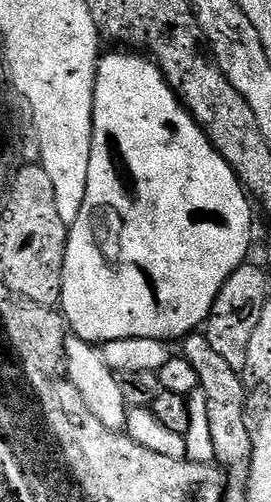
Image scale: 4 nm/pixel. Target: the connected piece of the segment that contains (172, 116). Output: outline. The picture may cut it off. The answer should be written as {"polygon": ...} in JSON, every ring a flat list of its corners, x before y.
{"polygon":[[134,51,114,52,118,53,103,52,98,58,92,99,92,155,88,159,88,191,84,191,84,207,80,207,76,223,68,229,60,309,69,332,85,341,105,343,116,339,156,339,170,343,173,337,183,339,205,326,224,283,232,271,240,268,249,258,246,256,250,253,250,228,254,225,250,218,252,201,230,164,214,150,201,125,170,90,170,84,157,65,149,57]]}

